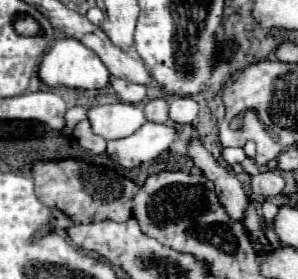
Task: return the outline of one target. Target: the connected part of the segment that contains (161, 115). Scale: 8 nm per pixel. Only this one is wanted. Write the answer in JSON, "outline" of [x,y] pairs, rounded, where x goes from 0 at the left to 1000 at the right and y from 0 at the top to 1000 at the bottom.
{"outline":[[[554,351],[500,358],[500,366],[487,373],[487,416],[493,416],[493,430],[527,437],[527,444],[560,437],[560,430],[567,430],[567,380],[560,380],[560,358],[554,358]]]}

